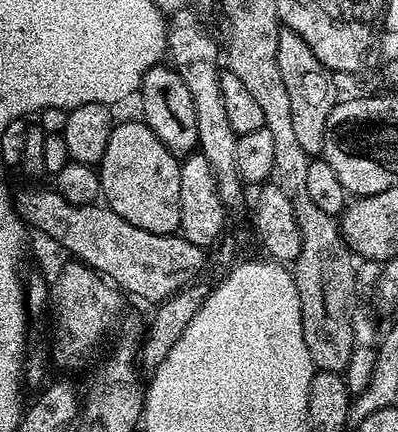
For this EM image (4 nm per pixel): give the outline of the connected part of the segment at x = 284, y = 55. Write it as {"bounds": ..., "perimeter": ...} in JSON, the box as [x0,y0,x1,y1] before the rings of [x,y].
{"bounds":[277,31,339,154],"perimeter":[[[288,31],[279,35],[277,62],[279,75],[283,75],[283,87],[287,87],[287,99],[291,99],[291,124],[299,147],[307,154],[320,154],[325,148],[327,115],[331,115],[339,100],[334,74],[315,59],[315,51],[311,51],[299,35]]]}

